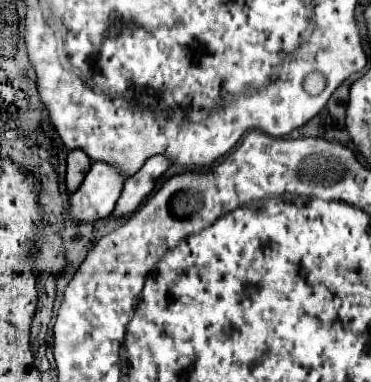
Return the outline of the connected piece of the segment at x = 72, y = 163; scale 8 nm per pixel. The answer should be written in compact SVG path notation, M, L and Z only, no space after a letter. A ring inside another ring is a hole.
M72 150L68 154L68 168L66 168L66 190L68 190L68 194L72 194L80 188L90 166L92 164L82 150Z

